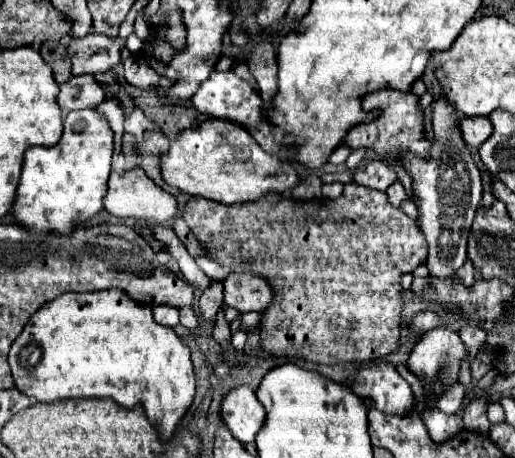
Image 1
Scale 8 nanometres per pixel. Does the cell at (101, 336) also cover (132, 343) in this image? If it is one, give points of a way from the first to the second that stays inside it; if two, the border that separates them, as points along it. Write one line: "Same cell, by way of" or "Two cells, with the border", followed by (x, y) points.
Same cell, by way of (102, 334), (120, 340)

